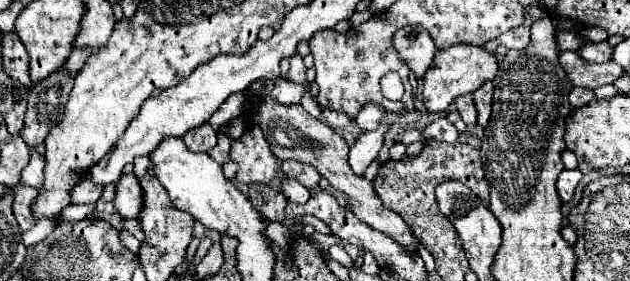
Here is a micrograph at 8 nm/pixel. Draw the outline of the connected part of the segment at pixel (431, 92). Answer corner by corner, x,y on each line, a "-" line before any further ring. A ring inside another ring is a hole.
455,44
447,50
437,50
433,64
429,66
427,74
423,76
423,104
427,112
445,112
449,104
463,96
479,90
485,82
493,80
497,74
497,60
495,54
467,44

